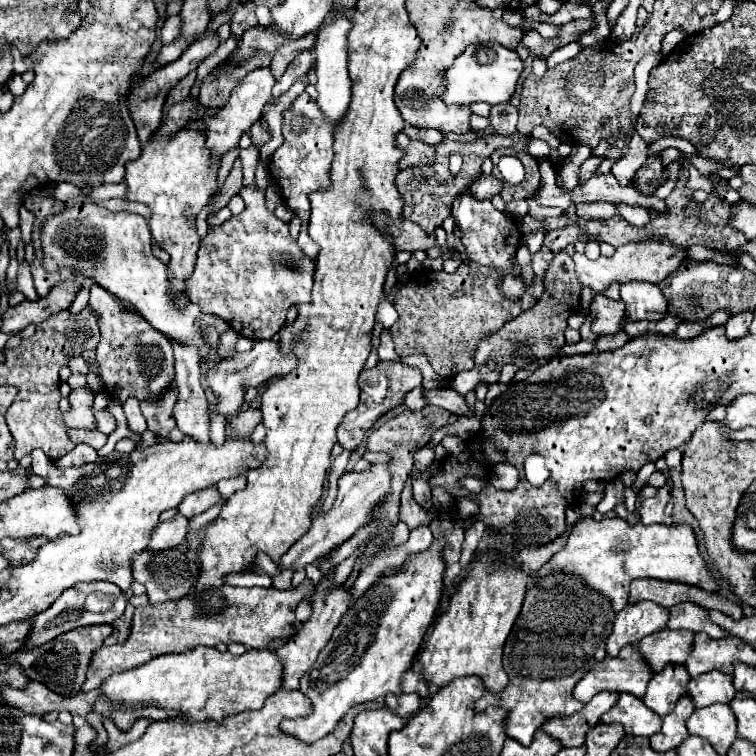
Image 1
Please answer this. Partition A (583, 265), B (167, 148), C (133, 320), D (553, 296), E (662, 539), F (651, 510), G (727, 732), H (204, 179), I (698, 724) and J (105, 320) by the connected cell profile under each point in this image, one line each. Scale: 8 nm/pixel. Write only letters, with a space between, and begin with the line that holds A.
A
B H
C J
D
E
F
G I

